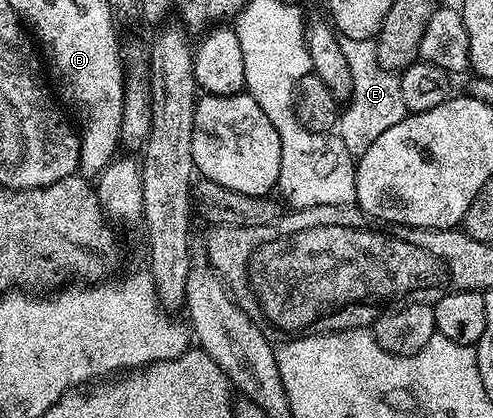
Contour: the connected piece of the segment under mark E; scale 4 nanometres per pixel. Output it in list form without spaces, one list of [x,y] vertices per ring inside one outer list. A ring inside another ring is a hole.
[[[343,36],[339,43],[341,52],[347,58],[352,74],[350,97],[346,108],[338,119],[338,137],[344,141],[350,155],[360,157],[371,147],[385,129],[390,129],[407,115],[403,93],[400,91],[399,76],[384,70],[379,63],[378,44],[374,39],[348,38]]]

